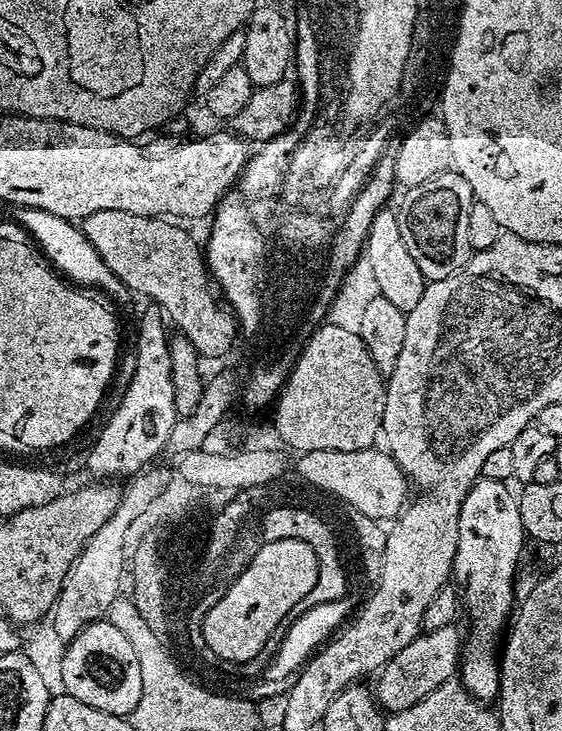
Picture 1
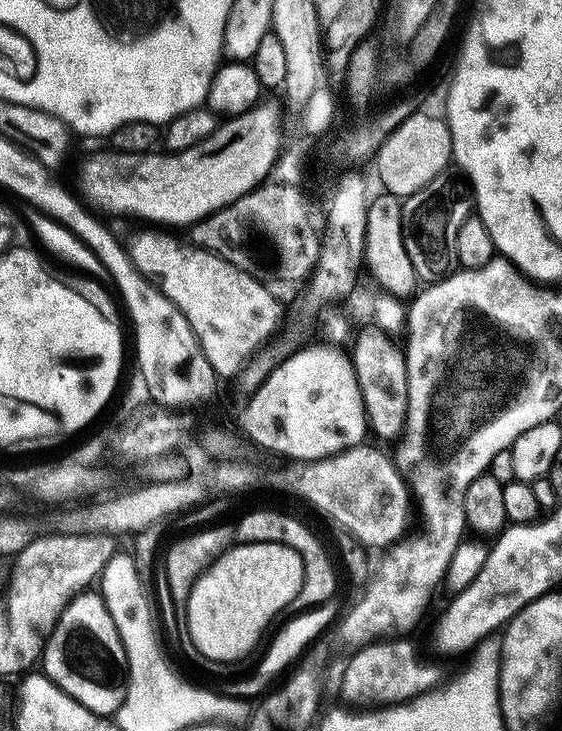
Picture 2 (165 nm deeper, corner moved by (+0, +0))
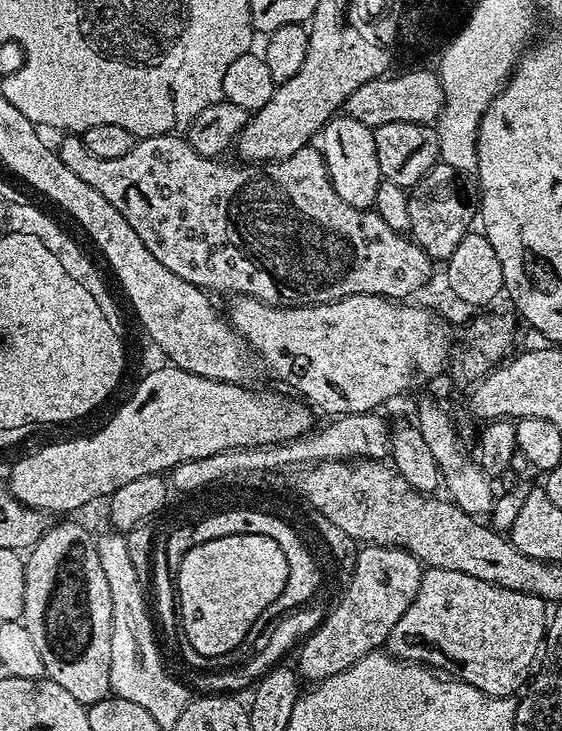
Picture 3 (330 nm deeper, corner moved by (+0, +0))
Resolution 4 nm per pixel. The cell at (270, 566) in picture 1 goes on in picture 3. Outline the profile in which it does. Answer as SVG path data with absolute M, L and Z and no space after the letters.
M260 536L222 537L196 545L181 560L180 571L175 573L180 580L180 618L186 641L196 656L221 658L235 653L235 648L248 636L252 623L263 617L271 608L278 594L286 586L288 563L278 542Z

